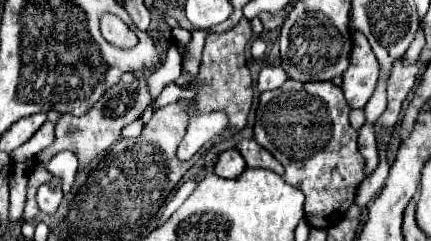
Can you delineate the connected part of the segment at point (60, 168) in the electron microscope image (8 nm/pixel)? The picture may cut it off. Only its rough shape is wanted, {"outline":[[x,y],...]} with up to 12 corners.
{"outline":[[59,152],[47,164],[63,181],[65,195],[71,192],[77,162],[73,152]]}

